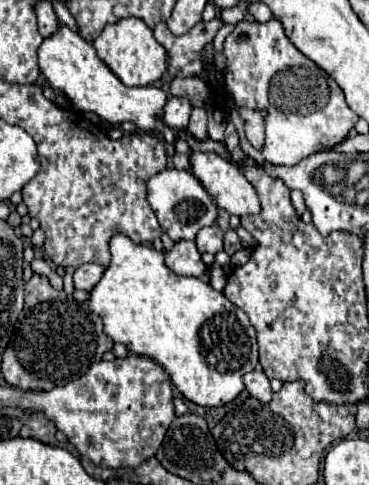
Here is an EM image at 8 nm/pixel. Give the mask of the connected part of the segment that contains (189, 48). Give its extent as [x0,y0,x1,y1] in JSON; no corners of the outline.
[153,18,223,78]

